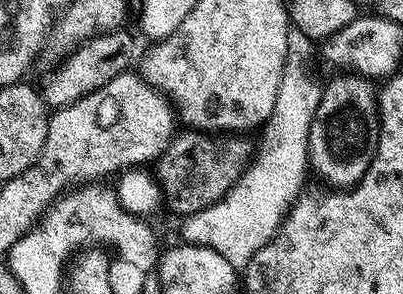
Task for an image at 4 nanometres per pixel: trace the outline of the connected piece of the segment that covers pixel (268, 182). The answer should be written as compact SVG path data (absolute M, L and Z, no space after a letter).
M298 30L288 32L288 63L278 85L278 101L260 135L260 148L255 148L250 162L235 184L214 205L187 216L180 227L180 239L198 247L214 249L230 265L237 269L248 266L248 262L266 245L284 222L289 209L301 198L300 186L304 174L309 174L308 138L310 121L318 109L322 90L321 80L316 80L304 68L304 55L314 47L313 40Z

